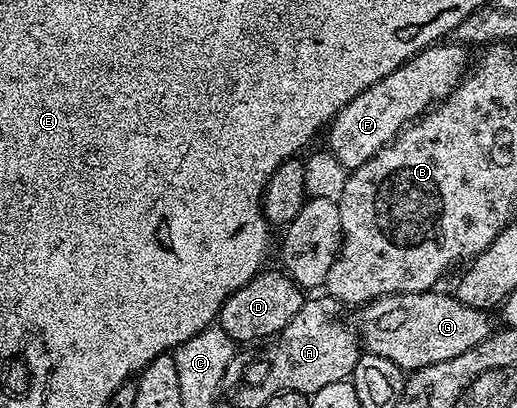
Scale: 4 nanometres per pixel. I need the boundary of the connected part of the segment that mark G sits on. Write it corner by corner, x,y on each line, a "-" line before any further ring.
439,291
398,292
368,300
358,309
357,335
362,347
413,373
418,368
433,366
433,362
457,358
457,354
465,354
465,350
491,336
493,323
484,309
463,304
454,295

